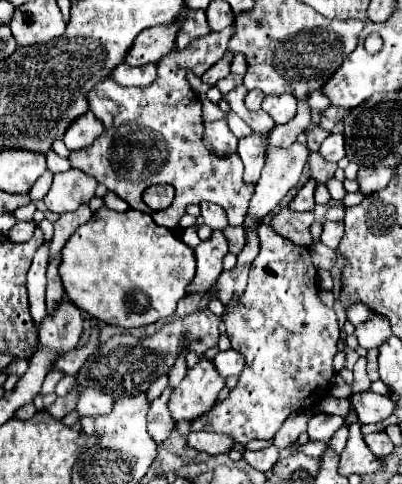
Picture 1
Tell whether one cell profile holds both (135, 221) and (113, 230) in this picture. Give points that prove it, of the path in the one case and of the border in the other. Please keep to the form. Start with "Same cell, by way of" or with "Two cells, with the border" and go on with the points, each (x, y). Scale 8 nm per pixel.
Same cell, by way of (125, 236)

